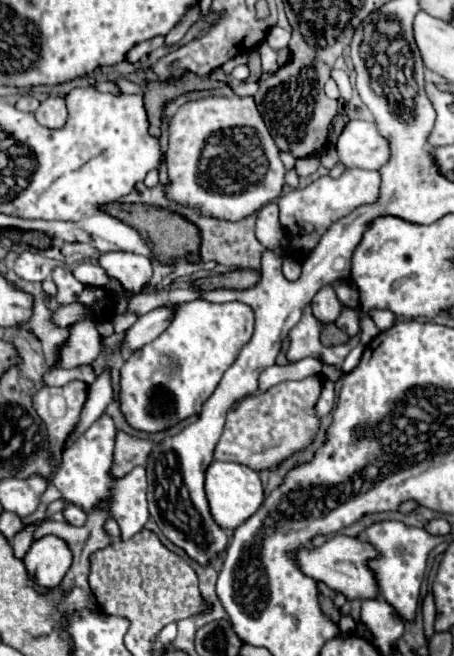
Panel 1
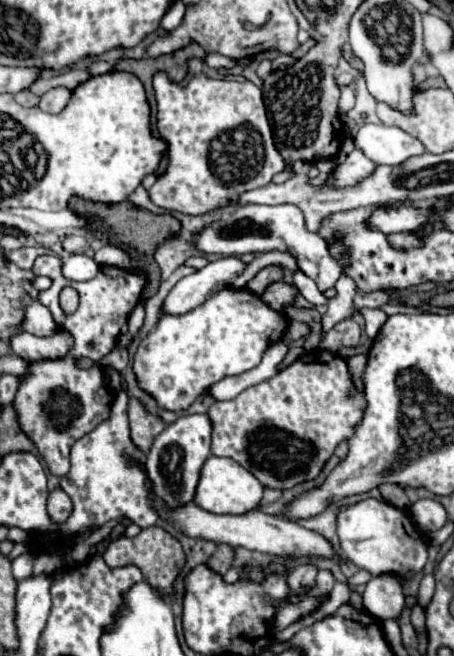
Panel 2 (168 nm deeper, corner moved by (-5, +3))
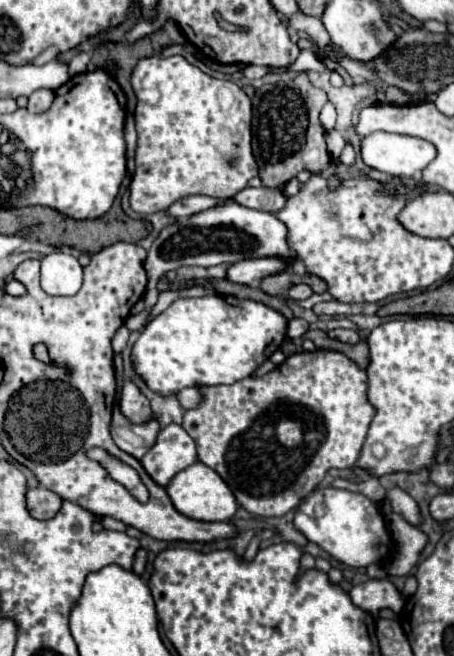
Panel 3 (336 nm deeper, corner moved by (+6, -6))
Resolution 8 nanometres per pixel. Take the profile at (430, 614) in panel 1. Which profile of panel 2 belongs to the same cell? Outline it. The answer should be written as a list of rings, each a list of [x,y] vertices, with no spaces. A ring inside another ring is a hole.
[[[423,575],[421,585],[419,585],[419,593],[417,593],[417,603],[421,607],[425,607],[431,601],[433,591],[435,591],[435,579],[433,579],[433,575]]]

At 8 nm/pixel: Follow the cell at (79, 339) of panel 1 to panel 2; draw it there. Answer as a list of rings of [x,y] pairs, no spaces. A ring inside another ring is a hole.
[[[27,331],[15,333],[9,341],[9,347],[15,355],[23,357],[25,361],[39,361],[39,359],[57,359],[63,357],[73,345],[69,333],[59,331],[51,337],[35,337]]]

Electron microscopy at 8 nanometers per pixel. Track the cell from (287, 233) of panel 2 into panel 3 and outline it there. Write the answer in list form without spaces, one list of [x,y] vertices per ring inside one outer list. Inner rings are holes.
[[[226,202],[226,206],[216,206],[166,226],[154,240],[144,262],[144,270],[148,274],[148,288],[144,294],[146,308],[126,320],[128,330],[142,330],[146,326],[146,318],[158,300],[156,286],[168,270],[178,270],[180,266],[218,266],[224,262],[234,264],[246,258],[284,258],[292,268],[298,262],[298,254],[288,244],[288,226],[270,212],[248,210],[236,202]]]

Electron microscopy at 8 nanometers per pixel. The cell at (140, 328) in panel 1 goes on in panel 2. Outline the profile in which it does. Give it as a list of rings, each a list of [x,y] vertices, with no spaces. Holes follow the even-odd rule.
[[[223,257],[195,271],[193,275],[183,277],[167,295],[163,313],[183,315],[195,309],[221,289],[227,289],[245,267],[247,263],[243,263],[239,257]]]

